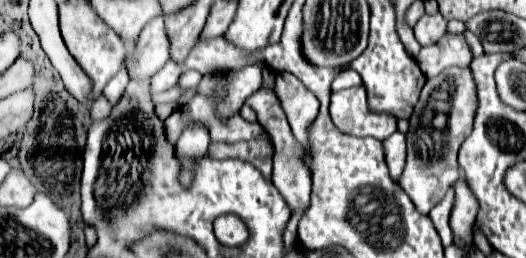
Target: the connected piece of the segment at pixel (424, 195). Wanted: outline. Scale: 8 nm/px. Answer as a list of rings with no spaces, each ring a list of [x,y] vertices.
[[[446,68],[438,76],[428,78],[426,86],[422,88],[406,132],[406,168],[396,180],[396,184],[410,196],[422,214],[428,214],[444,198],[446,190],[460,178],[456,156],[460,144],[472,132],[476,108],[476,82],[470,68]]]

